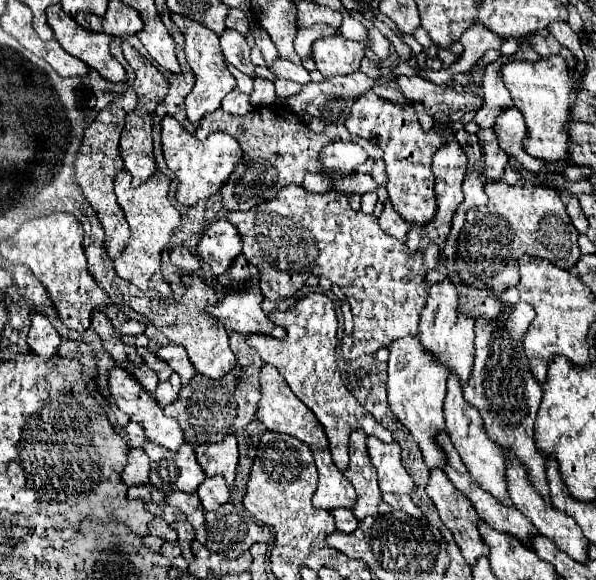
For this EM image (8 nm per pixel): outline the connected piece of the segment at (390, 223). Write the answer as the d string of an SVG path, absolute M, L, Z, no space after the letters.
M389 200L385 202L385 210L383 210L381 218L379 218L379 226L381 226L381 230L385 234L389 234L389 236L393 236L397 240L403 240L403 242L407 240L407 232L411 228L411 224L407 220L403 220L399 216L399 212L395 212L395 208L391 208Z

